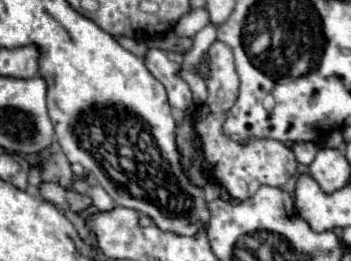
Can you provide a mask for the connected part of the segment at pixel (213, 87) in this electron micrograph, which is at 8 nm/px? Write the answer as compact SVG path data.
M216 40L208 50L206 64L208 64L208 74L206 74L208 98L196 110L194 134L202 142L204 168L208 170L208 176L218 184L222 184L228 190L228 194L236 200L250 198L264 184L284 186L296 174L296 168L298 168L292 148L288 148L284 142L278 142L278 140L250 140L248 144L242 146L238 142L232 142L222 132L222 122L226 118L226 112L238 96L238 76L234 70L234 54L230 46Z

